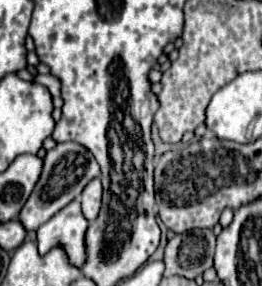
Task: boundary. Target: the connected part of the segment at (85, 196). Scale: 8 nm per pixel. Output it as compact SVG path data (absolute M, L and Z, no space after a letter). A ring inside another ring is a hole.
M92 179L82 191L82 213L90 223L98 217L100 199L102 199L102 183L100 179Z

